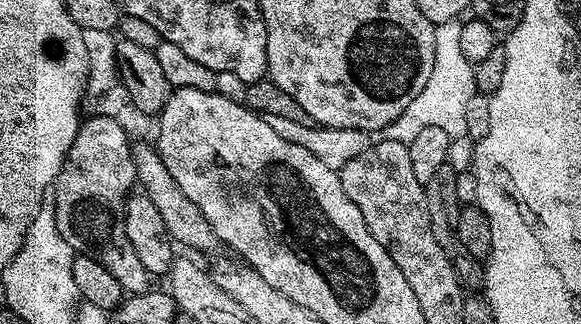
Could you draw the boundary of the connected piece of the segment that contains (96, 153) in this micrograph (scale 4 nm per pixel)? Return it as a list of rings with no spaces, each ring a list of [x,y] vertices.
[[[94,115],[92,117],[85,117],[80,123],[74,144],[64,155],[64,167],[60,170],[60,175],[56,178],[54,183],[54,201],[56,204],[56,223],[58,224],[58,232],[62,232],[62,240],[66,240],[66,244],[70,244],[70,248],[76,254],[85,254],[94,260],[98,260],[98,264],[102,264],[102,268],[106,268],[106,272],[110,276],[114,276],[114,280],[118,280],[118,284],[123,288],[125,295],[131,296],[133,294],[144,294],[150,289],[150,276],[146,272],[146,268],[142,268],[142,260],[138,260],[138,256],[134,252],[134,244],[130,244],[130,240],[126,240],[126,232],[124,231],[124,203],[130,197],[128,189],[131,186],[137,185],[136,169],[134,168],[134,156],[132,155],[133,143],[128,142],[128,134],[124,131],[124,126],[119,117],[112,117],[110,115]]]

